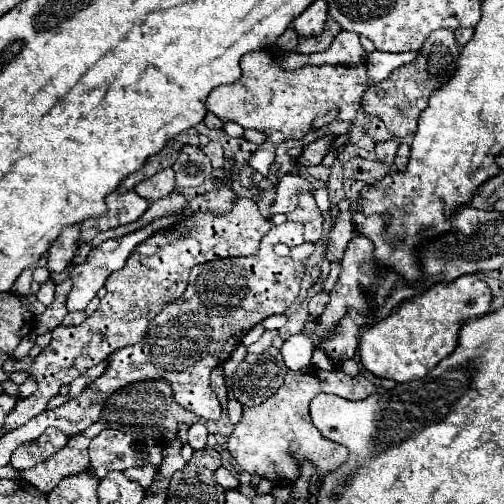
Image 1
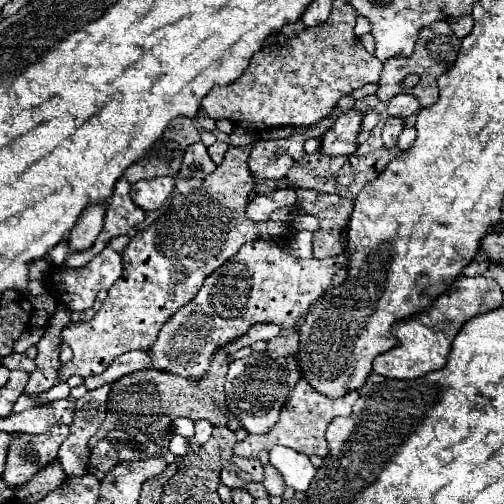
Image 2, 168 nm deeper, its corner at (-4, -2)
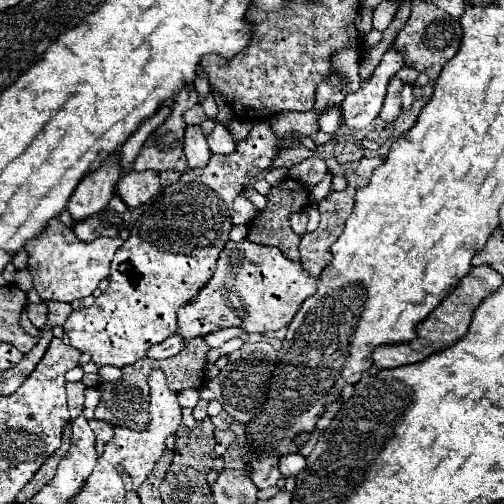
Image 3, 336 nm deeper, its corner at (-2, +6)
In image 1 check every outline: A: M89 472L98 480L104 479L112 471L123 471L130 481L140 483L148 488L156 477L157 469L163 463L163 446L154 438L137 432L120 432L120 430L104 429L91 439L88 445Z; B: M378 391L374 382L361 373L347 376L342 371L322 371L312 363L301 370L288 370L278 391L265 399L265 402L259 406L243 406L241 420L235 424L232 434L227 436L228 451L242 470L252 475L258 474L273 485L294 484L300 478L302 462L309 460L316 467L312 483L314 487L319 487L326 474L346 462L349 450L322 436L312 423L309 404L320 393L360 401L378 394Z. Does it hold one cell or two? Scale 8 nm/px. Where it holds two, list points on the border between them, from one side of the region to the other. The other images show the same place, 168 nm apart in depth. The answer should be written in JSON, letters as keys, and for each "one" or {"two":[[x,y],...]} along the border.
{"A":{"two":[[156,469],[152,466],[143,465],[140,467],[128,467],[123,471]]},"B":"one"}

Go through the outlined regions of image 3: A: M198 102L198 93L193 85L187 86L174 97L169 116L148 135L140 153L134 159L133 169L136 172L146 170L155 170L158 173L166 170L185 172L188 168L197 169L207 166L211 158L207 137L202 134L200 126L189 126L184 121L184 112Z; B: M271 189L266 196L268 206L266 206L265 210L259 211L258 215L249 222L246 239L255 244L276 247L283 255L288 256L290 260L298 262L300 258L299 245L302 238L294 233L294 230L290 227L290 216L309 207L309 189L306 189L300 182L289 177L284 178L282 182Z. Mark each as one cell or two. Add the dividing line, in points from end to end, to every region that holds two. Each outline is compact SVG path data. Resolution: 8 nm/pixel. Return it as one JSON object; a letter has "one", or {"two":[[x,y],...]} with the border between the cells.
{"A":{"two":[[187,125],[184,128],[183,151],[188,167]]},"B":"one"}

